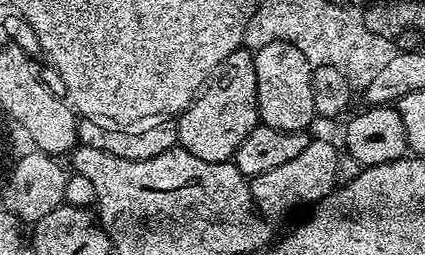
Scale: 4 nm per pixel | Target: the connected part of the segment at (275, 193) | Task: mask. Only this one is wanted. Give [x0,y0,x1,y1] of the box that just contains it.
[251,138,340,221]

